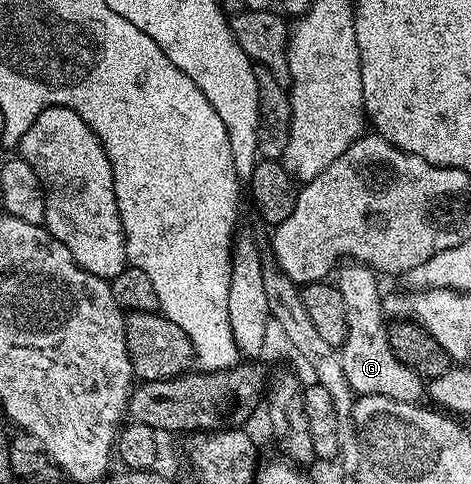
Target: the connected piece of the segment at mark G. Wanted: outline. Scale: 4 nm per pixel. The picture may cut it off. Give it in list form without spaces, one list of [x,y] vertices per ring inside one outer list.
[[[361,263],[343,264],[337,273],[336,284],[346,310],[346,338],[340,346],[340,356],[350,388],[358,395],[384,395],[397,401],[417,402],[424,393],[424,379],[398,361],[392,351],[388,321],[382,312],[383,294],[378,293],[379,274]]]

